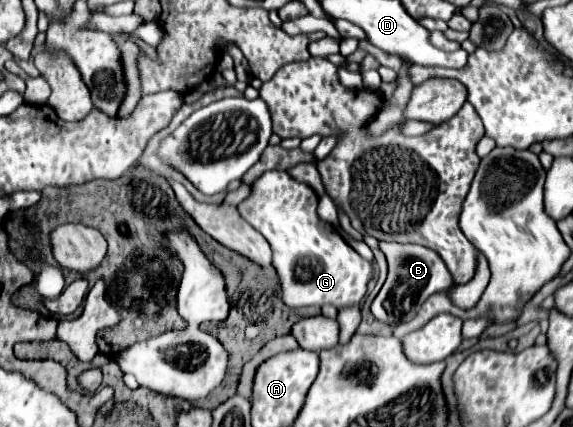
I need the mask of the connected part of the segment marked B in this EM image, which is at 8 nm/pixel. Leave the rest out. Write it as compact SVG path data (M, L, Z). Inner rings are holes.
M381 241L379 249L387 257L389 275L383 289L379 291L379 295L371 305L371 313L379 321L385 321L387 325L397 325L399 321L411 321L429 295L441 289L449 289L453 285L451 273L443 265L443 259L435 251L423 245L401 245L401 243Z

